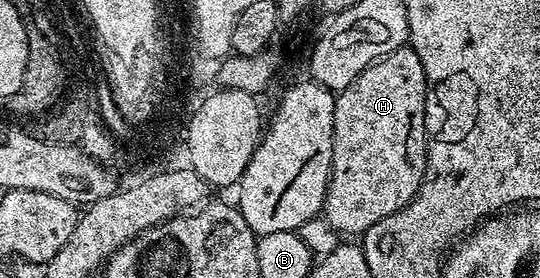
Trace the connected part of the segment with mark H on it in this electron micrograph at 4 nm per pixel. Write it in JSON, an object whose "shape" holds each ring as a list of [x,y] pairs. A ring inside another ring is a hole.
{"shape":[[[406,45],[371,64],[335,95],[335,129],[323,217],[345,237],[364,236],[371,225],[408,207],[425,176],[425,93],[429,86],[419,53]]]}

